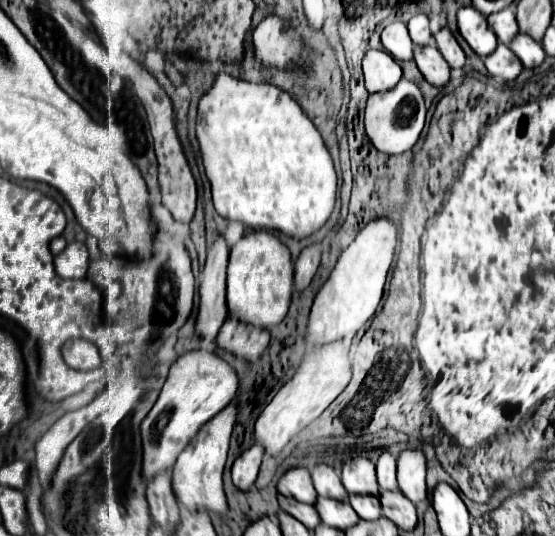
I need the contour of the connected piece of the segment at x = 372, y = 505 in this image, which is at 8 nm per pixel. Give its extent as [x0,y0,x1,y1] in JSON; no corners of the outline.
[350,496,382,520]

